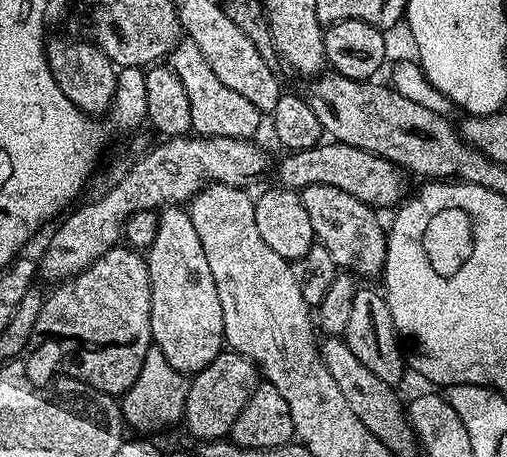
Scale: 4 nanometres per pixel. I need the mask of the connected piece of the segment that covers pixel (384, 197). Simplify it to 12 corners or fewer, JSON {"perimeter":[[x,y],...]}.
{"perimeter":[[337,142],[287,151],[277,183],[336,186],[378,210],[406,188],[403,169]]}

